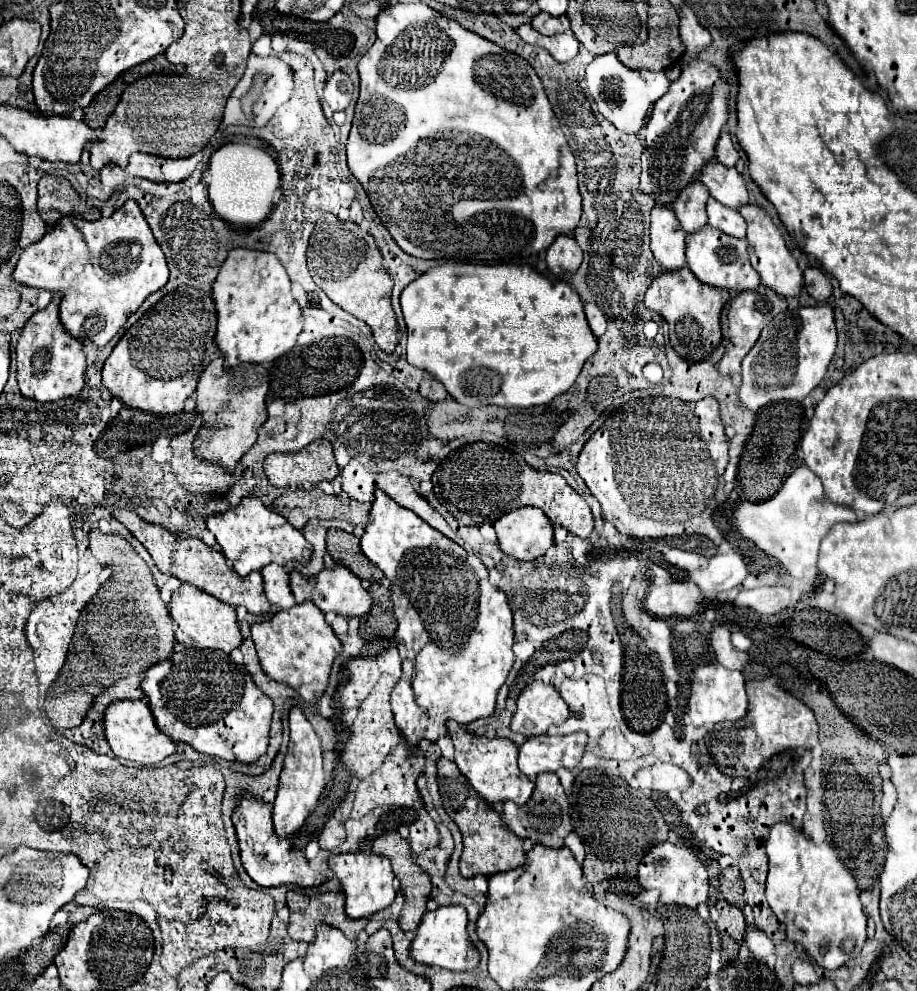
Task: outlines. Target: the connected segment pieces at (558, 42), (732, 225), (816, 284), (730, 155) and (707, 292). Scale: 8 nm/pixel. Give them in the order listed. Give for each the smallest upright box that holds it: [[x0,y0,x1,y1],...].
[[524,28,580,62],[706,198,746,238],[804,268,832,302],[716,132,738,168],[644,268,728,360]]

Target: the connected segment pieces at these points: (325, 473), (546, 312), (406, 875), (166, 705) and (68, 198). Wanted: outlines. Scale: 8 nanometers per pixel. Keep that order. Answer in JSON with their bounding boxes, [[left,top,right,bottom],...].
[[264,438,338,488],[400,262,596,408],[372,832,432,932],[140,648,272,764],[38,174,100,226]]

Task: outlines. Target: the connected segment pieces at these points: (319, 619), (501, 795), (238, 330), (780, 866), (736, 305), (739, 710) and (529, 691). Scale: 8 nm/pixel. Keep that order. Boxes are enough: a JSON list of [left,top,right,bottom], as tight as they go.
[[252,602,342,704],[446,722,534,806],[212,248,304,368],[766,822,866,970],[718,286,788,376],[690,662,748,726],[510,680,568,736]]

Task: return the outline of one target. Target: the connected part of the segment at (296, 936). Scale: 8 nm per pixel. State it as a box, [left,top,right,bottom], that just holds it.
[286,892,368,942]

